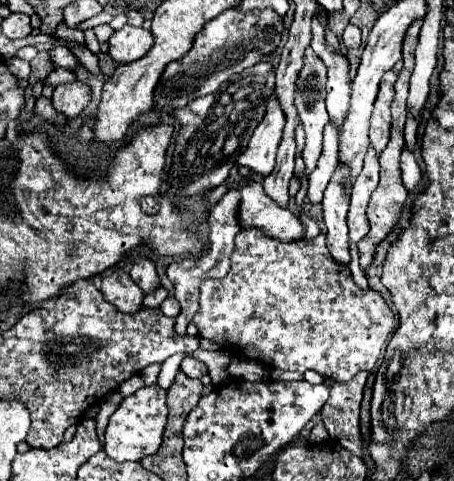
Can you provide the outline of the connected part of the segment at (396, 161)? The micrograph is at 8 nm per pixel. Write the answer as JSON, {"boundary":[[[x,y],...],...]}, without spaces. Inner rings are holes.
{"boundary":[[[414,21],[406,35],[404,35],[404,47],[402,47],[402,61],[404,61],[404,67],[402,71],[398,73],[398,79],[396,79],[396,85],[394,85],[394,101],[392,101],[392,133],[390,133],[390,141],[386,145],[386,149],[382,151],[380,155],[380,183],[376,187],[376,191],[372,193],[370,197],[370,203],[368,203],[368,219],[370,219],[370,233],[358,243],[358,251],[360,251],[360,267],[362,271],[366,271],[370,265],[372,265],[372,259],[374,259],[374,253],[376,253],[376,247],[380,245],[380,241],[392,231],[394,225],[398,225],[400,221],[400,215],[404,211],[404,205],[406,205],[406,199],[408,199],[408,191],[404,189],[402,185],[402,179],[400,179],[400,153],[402,153],[402,147],[404,147],[404,126],[406,123],[406,97],[408,97],[408,79],[410,79],[410,71],[414,67],[414,49],[416,49],[416,43],[418,43],[418,33],[420,33],[420,27],[422,27],[422,21]]]}

